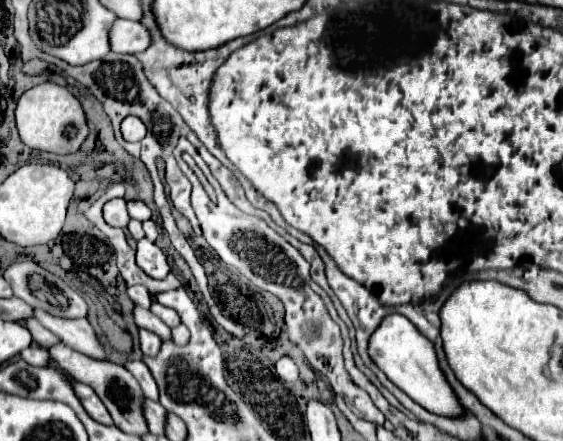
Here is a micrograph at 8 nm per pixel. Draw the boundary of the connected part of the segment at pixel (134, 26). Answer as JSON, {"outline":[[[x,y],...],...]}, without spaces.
{"outline":[[[116,20],[108,32],[110,50],[120,54],[136,54],[148,48],[150,36],[140,22],[132,20]]]}

